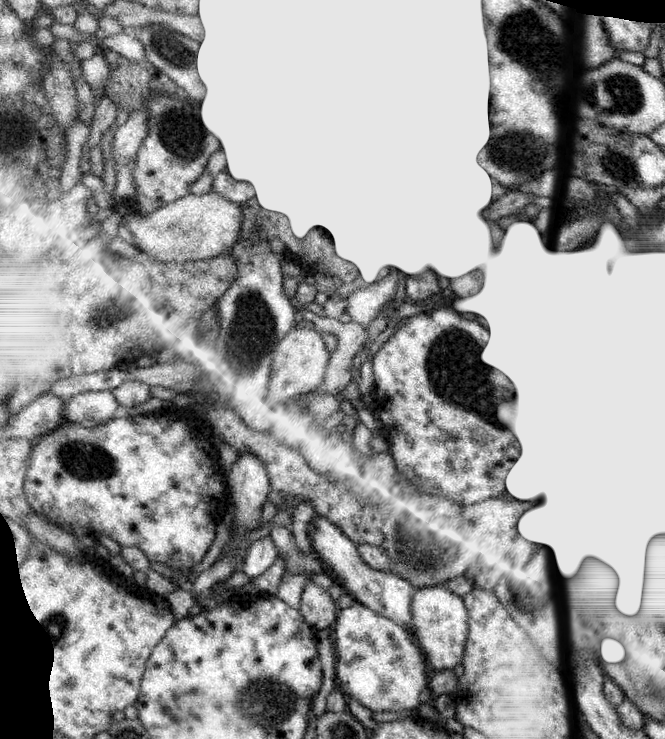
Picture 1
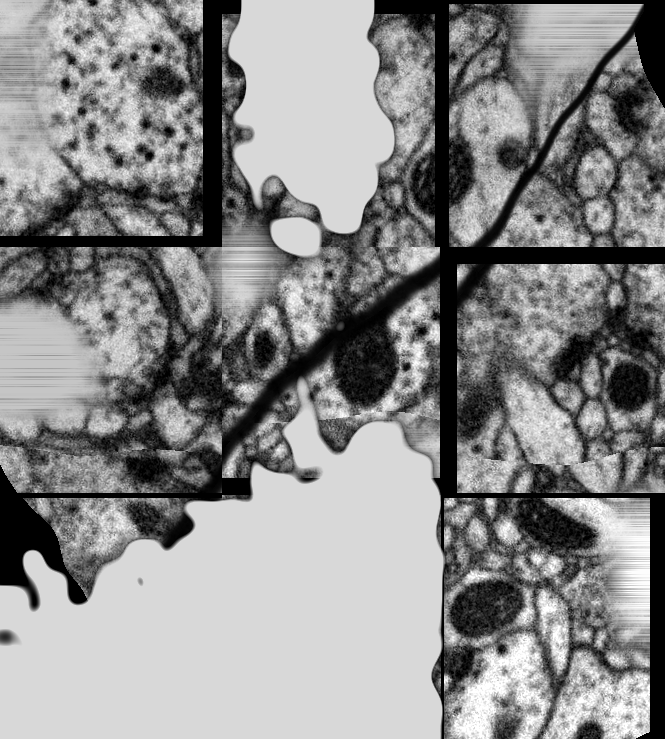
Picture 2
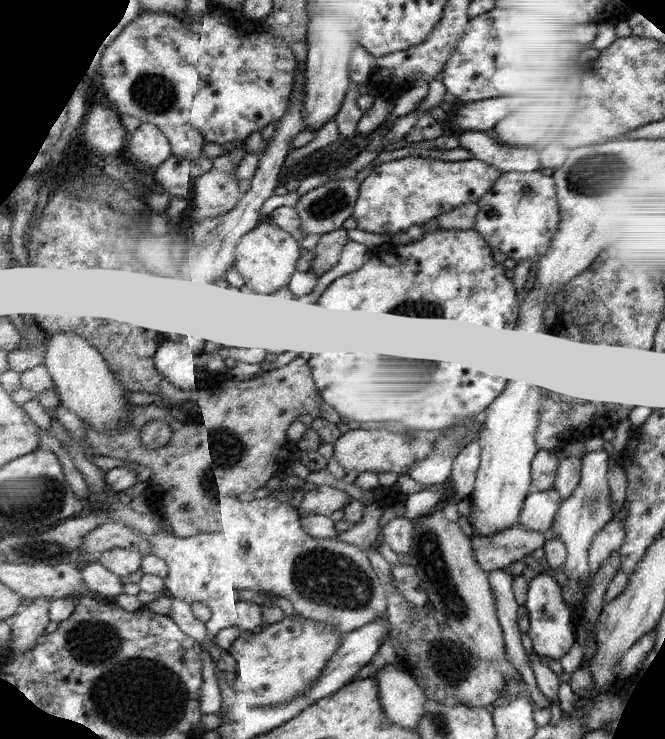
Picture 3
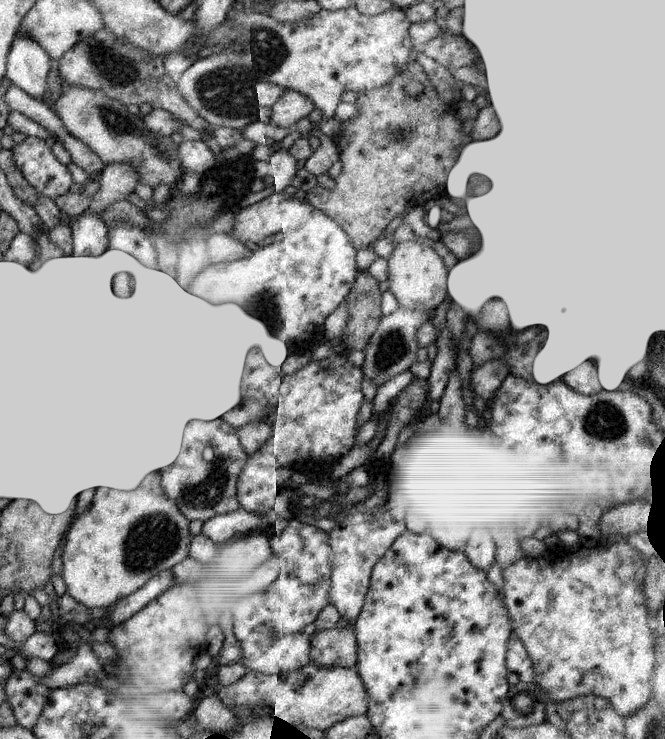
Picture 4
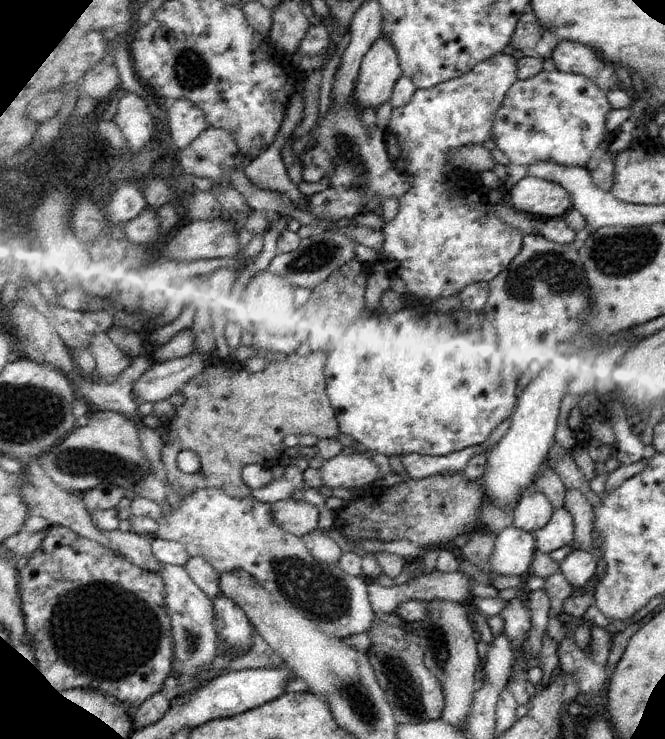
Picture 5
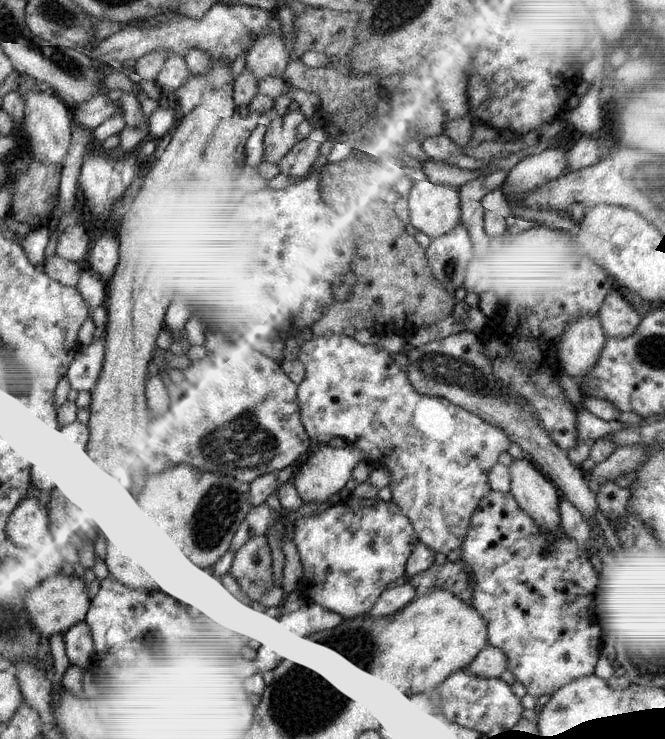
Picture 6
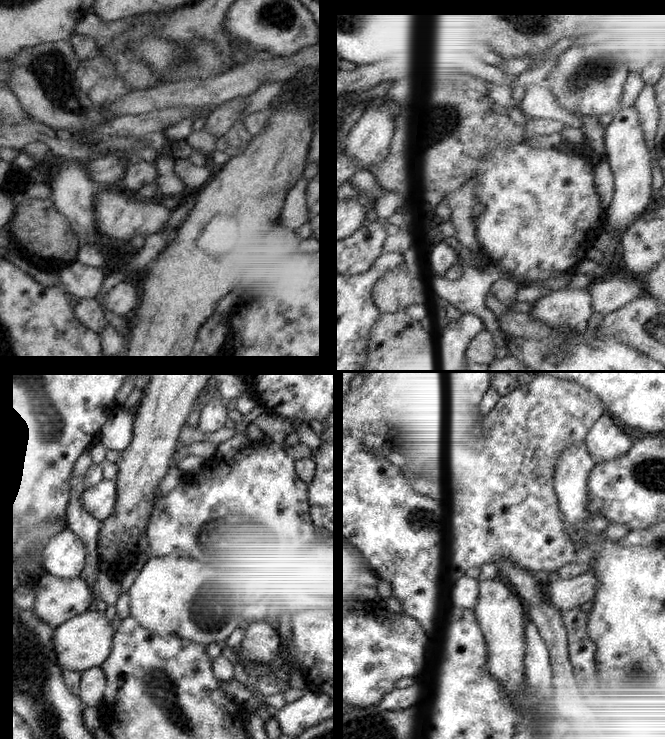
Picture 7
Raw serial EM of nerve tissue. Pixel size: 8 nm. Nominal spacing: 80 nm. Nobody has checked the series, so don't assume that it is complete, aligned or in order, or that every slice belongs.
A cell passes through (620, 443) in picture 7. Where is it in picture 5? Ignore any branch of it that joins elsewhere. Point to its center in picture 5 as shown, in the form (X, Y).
(187, 121)

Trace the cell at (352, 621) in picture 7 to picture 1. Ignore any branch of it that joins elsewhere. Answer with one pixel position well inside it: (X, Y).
(380, 664)

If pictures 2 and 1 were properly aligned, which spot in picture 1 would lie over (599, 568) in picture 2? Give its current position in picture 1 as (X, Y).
(581, 174)

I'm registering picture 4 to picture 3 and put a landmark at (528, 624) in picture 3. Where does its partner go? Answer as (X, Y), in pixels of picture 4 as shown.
(53, 153)

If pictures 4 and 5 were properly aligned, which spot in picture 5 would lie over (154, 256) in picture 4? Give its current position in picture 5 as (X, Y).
(477, 497)

